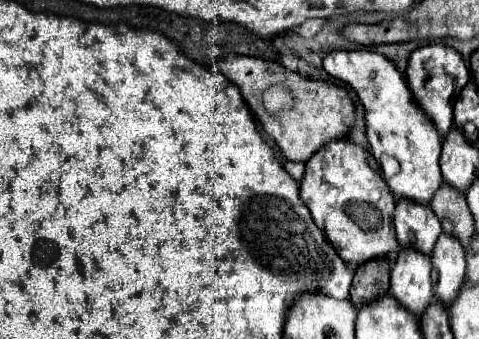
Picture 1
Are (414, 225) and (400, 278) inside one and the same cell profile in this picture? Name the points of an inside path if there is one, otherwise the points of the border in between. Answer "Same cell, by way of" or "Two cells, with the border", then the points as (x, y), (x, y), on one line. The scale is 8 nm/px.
Two cells, with the border (400, 250), (415, 248), (417, 251), (420, 251), (423, 255), (430, 256)

